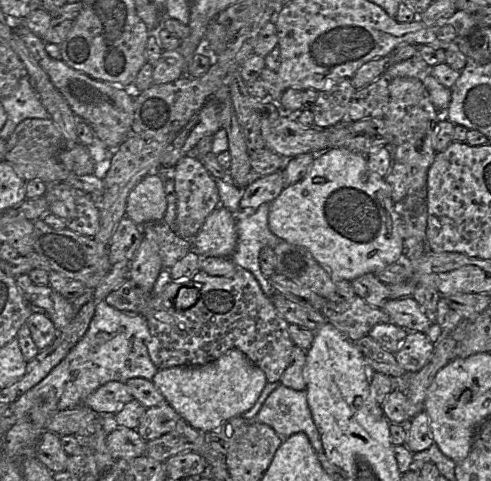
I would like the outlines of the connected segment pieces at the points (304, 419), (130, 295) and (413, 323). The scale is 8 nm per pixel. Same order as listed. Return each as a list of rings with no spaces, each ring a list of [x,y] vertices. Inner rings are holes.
[[[280,384],[265,400],[255,420],[272,427],[283,441],[303,432],[317,454],[325,454],[305,390],[296,391]]]
[[[236,268],[225,277],[210,276],[199,269],[189,278],[171,281],[158,294],[143,290],[128,278],[118,289],[110,292],[104,301],[126,315],[139,314],[147,320],[150,333],[148,353],[158,370],[207,364],[226,351],[236,348],[265,373],[269,383],[280,382],[295,347],[288,333],[289,323],[278,314],[271,299],[263,293],[252,273],[243,268]],[[191,286],[199,291],[196,303],[186,310],[175,309],[173,302],[178,291]]]
[[[413,297],[389,300],[382,310],[388,314],[390,323],[409,332],[426,333],[433,324],[433,321],[425,314]]]

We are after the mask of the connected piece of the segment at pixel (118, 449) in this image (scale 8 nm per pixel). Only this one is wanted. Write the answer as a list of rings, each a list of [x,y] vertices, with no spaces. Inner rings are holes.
[[[108,427],[106,445],[115,460],[144,456],[147,449],[137,430],[126,427]]]

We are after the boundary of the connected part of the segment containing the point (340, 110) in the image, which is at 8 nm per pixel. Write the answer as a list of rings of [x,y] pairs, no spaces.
[[[346,80],[328,91],[319,92],[312,111],[314,127],[331,127],[343,121],[355,92],[351,80]]]

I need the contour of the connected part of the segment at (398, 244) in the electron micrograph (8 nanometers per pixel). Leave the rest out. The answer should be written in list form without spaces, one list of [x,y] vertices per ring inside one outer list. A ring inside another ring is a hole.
[[[345,148],[319,153],[306,176],[286,186],[269,206],[268,226],[271,232],[281,241],[307,249],[336,280],[351,282],[367,273],[377,274],[403,258],[401,216],[395,210],[391,188],[385,178],[369,171],[366,157]],[[316,177],[323,178],[323,183],[314,183]]]

